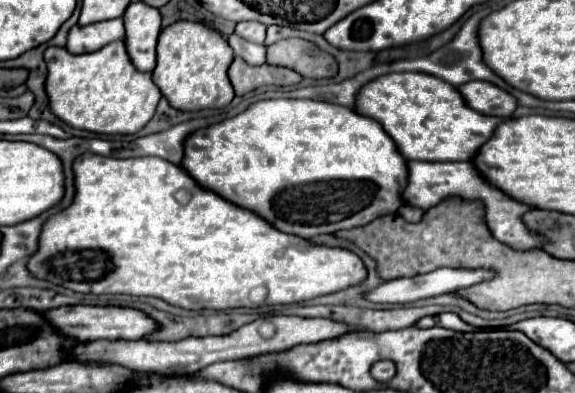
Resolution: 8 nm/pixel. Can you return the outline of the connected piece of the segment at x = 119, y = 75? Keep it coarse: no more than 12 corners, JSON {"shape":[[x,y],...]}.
{"shape":[[124,38],[46,48],[50,110],[80,130],[136,134],[162,98]]}

